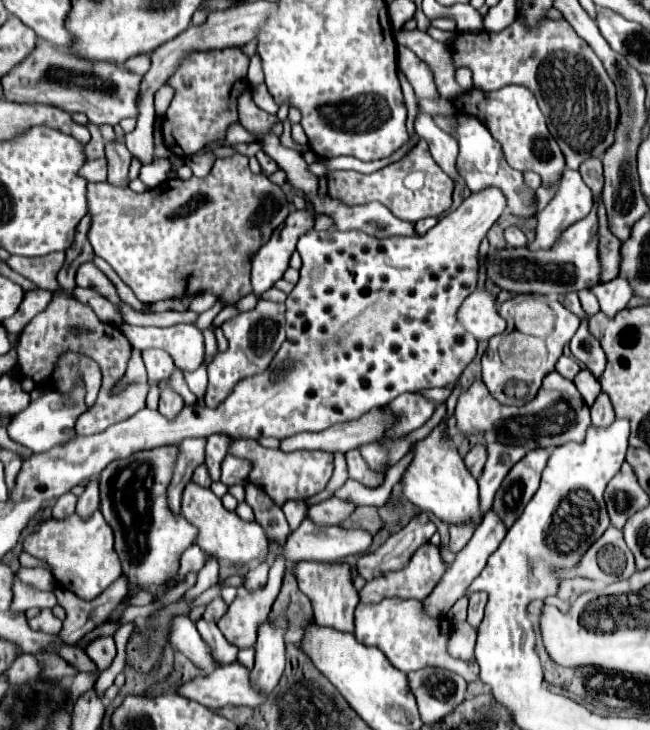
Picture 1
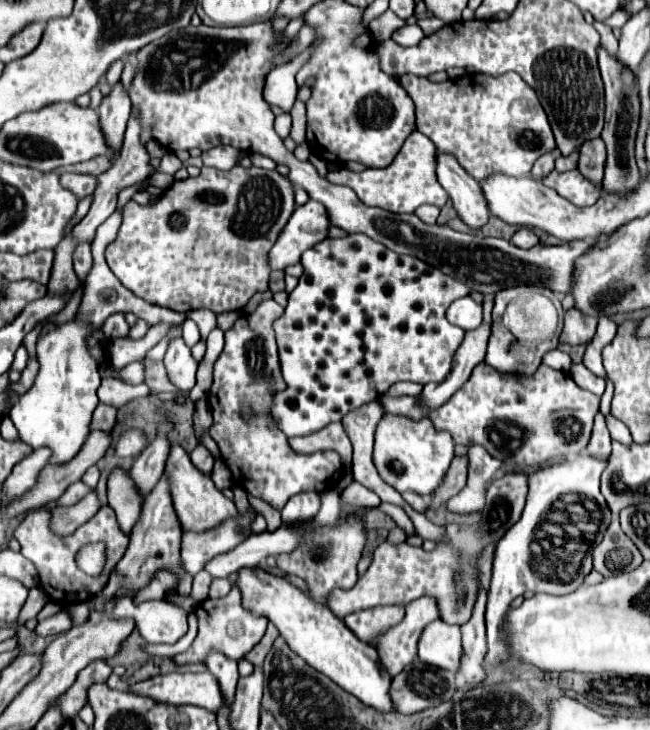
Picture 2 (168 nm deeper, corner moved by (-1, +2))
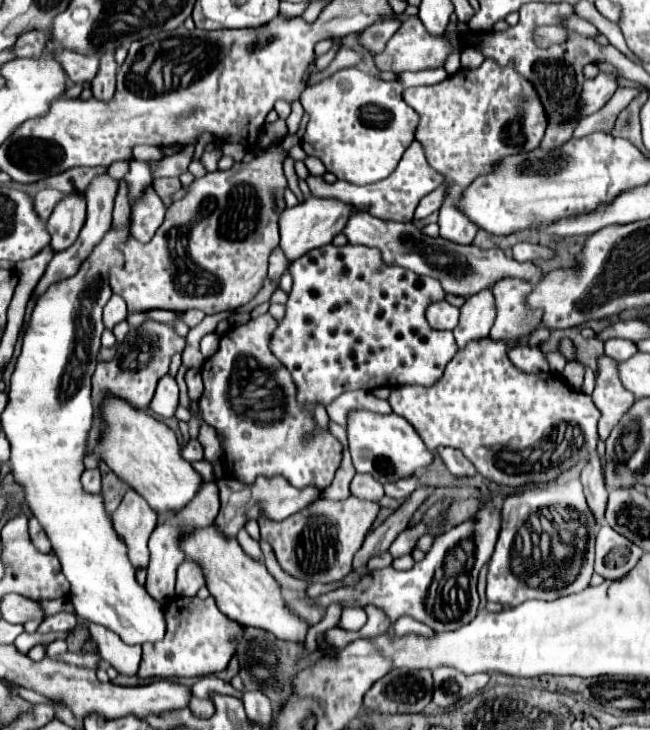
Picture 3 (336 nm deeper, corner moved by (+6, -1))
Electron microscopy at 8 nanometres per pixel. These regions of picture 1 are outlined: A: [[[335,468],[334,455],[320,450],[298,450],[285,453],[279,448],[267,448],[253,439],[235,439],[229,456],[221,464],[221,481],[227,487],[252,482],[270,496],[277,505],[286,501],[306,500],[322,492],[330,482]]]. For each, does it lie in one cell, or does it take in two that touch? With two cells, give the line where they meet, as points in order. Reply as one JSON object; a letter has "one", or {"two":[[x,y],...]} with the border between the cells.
{"A":{"two":[[229,456],[243,457],[251,463],[249,481]]}}

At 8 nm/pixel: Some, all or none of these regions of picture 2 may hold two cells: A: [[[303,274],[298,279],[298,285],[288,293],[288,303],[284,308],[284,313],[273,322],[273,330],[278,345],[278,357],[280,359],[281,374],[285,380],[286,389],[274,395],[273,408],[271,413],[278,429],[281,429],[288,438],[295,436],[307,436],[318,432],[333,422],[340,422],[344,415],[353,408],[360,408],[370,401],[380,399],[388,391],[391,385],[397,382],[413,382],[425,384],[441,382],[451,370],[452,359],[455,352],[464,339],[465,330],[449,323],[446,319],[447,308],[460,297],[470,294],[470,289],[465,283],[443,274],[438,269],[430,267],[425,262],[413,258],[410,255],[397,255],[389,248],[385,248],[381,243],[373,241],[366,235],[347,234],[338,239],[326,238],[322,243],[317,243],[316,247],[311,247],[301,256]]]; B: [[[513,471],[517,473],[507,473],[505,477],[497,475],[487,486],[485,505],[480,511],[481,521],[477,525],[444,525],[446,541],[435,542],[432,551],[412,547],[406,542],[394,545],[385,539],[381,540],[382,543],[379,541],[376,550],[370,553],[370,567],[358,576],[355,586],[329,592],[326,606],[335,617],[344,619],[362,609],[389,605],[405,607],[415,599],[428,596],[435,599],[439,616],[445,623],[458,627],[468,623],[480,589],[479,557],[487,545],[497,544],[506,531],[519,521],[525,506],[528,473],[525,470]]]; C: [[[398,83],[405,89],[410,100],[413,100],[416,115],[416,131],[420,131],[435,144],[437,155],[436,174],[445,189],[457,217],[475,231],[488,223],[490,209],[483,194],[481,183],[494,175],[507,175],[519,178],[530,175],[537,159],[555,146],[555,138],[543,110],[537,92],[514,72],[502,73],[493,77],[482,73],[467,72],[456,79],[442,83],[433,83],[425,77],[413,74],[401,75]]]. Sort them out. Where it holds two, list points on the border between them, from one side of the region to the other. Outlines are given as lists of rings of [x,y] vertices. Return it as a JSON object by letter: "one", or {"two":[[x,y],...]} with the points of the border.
{"A":"one","B":"one","C":{"two":[[439,153],[450,154],[479,184]]}}

